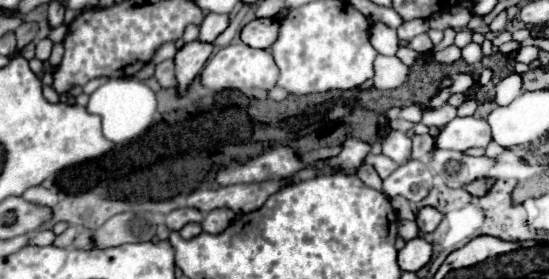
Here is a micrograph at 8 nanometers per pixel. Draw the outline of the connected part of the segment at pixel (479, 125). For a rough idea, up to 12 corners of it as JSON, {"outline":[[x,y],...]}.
{"outline":[[468,116],[442,128],[436,146],[462,152],[486,148],[488,122]]}

